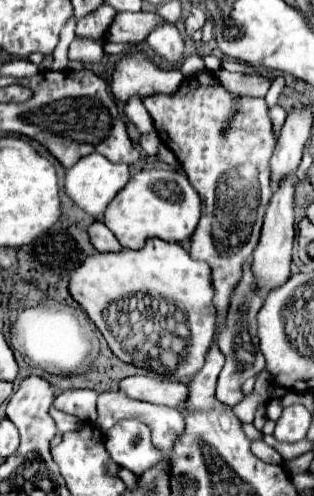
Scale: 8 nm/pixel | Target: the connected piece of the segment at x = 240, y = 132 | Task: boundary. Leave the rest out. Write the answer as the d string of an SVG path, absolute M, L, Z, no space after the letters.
M207 69L185 77L179 89L173 95L149 95L143 97L143 105L147 107L159 139L175 153L181 161L183 171L187 173L191 185L197 189L203 205L201 221L191 237L191 257L199 261L207 261L213 271L215 285L215 307L217 307L217 325L223 327L229 297L239 283L241 265L253 253L259 243L259 229L263 225L265 209L271 199L271 165L269 159L277 145L277 137L273 133L273 121L269 117L269 109L265 99L257 97L241 97L223 89L215 73Z

